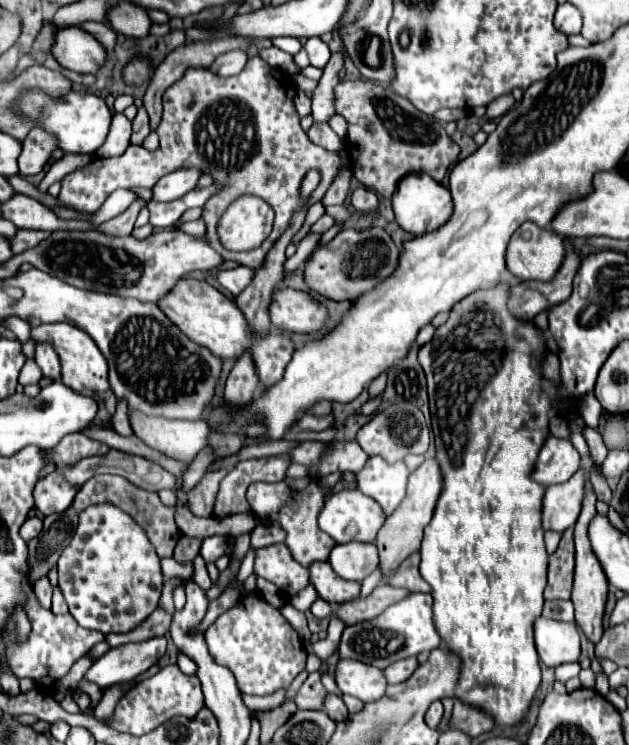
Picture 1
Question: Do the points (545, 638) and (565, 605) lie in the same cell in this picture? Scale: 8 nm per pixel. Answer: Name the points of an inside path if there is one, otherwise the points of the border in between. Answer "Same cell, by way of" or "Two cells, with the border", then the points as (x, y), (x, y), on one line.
Two cells, with the border (542, 615), (552, 620), (575, 622)

